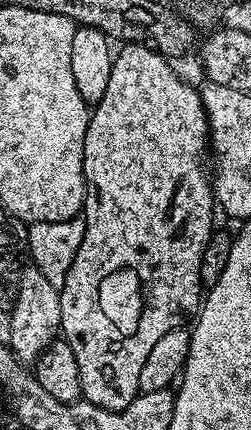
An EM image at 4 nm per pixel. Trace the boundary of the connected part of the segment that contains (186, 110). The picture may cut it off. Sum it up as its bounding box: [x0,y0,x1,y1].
[60,43,214,412]

